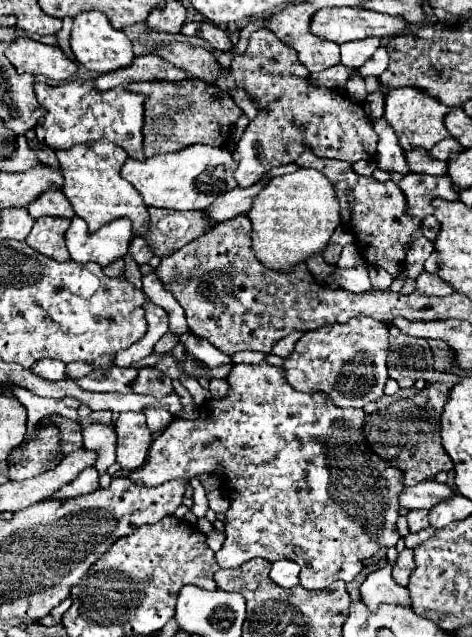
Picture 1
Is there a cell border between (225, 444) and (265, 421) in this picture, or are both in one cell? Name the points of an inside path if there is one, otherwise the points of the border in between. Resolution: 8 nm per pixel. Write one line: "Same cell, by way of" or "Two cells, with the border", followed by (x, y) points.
Same cell, by way of (236, 434), (244, 426), (252, 430)

